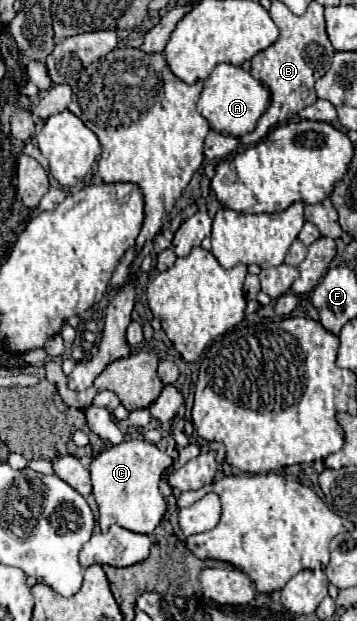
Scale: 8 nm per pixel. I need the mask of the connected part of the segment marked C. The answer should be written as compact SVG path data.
M134 438L124 440L108 450L102 450L90 464L92 494L100 510L100 530L106 532L112 524L118 524L136 534L152 534L162 522L168 508L164 496L158 490L160 474L172 464L172 458L156 448L156 444Z

